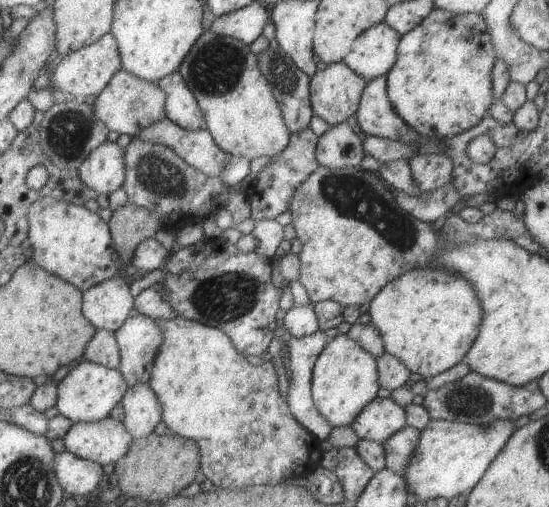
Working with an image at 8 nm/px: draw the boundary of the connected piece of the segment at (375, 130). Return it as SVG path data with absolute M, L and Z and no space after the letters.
M384 75L370 80L362 93L361 105L358 105L356 121L361 130L361 136L377 136L413 143L420 147L426 140L418 136L406 125L389 101L388 86Z

